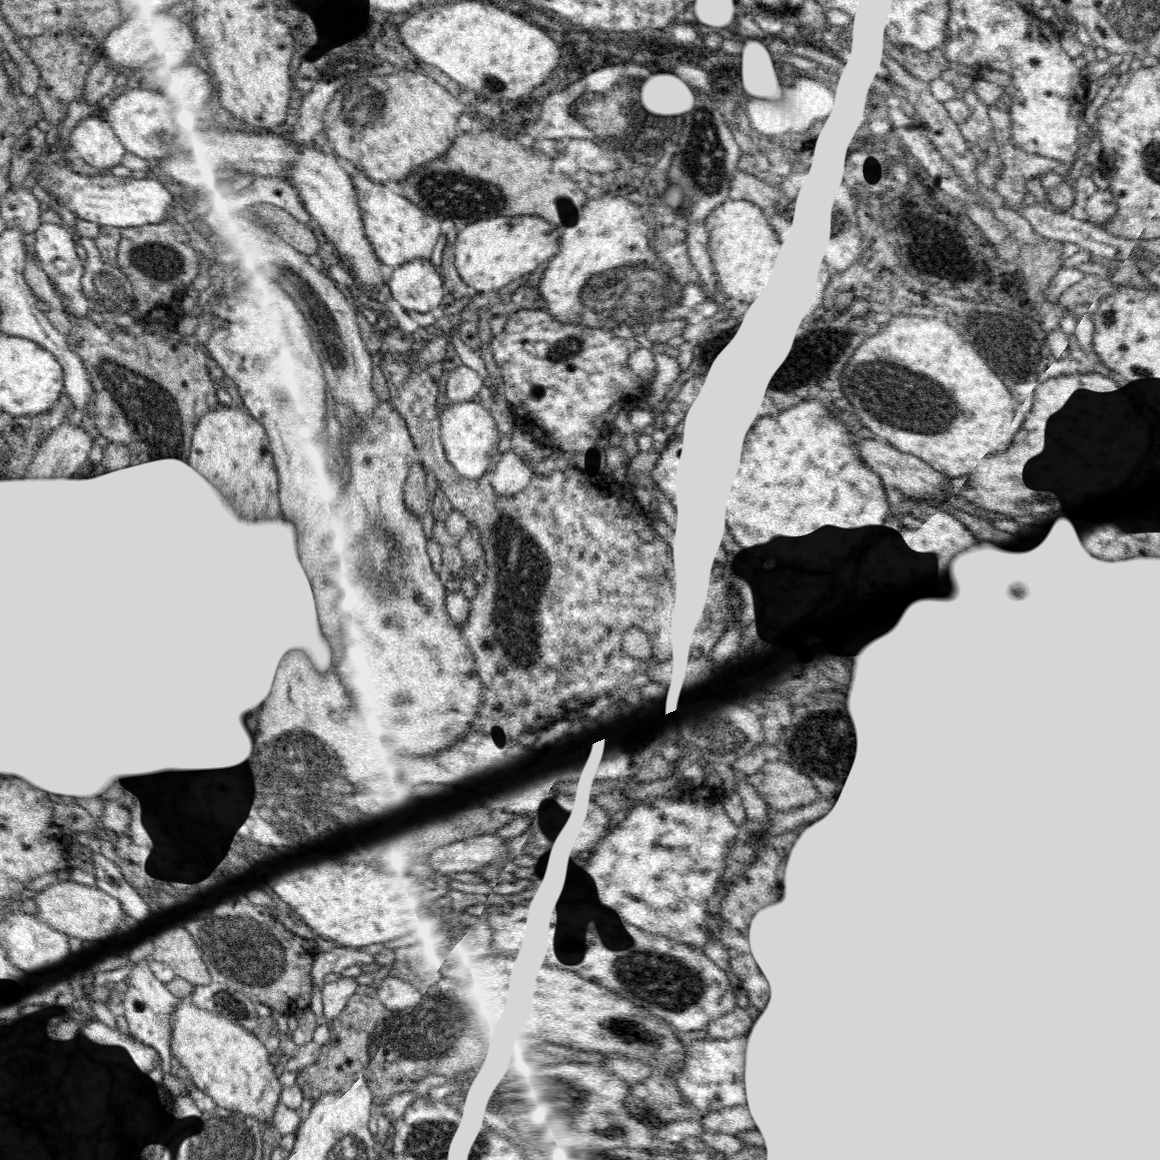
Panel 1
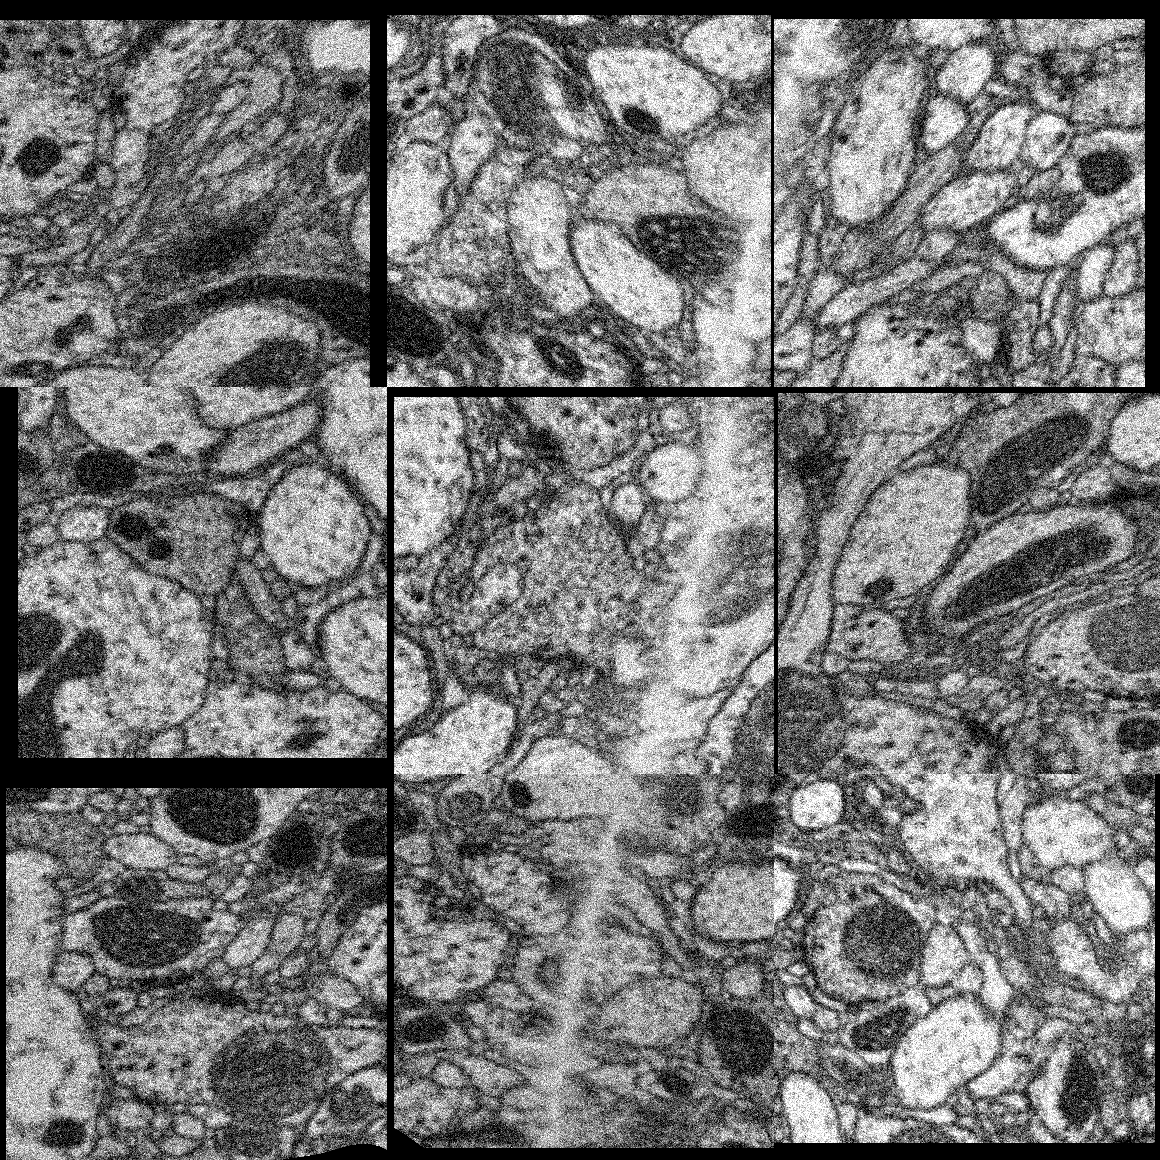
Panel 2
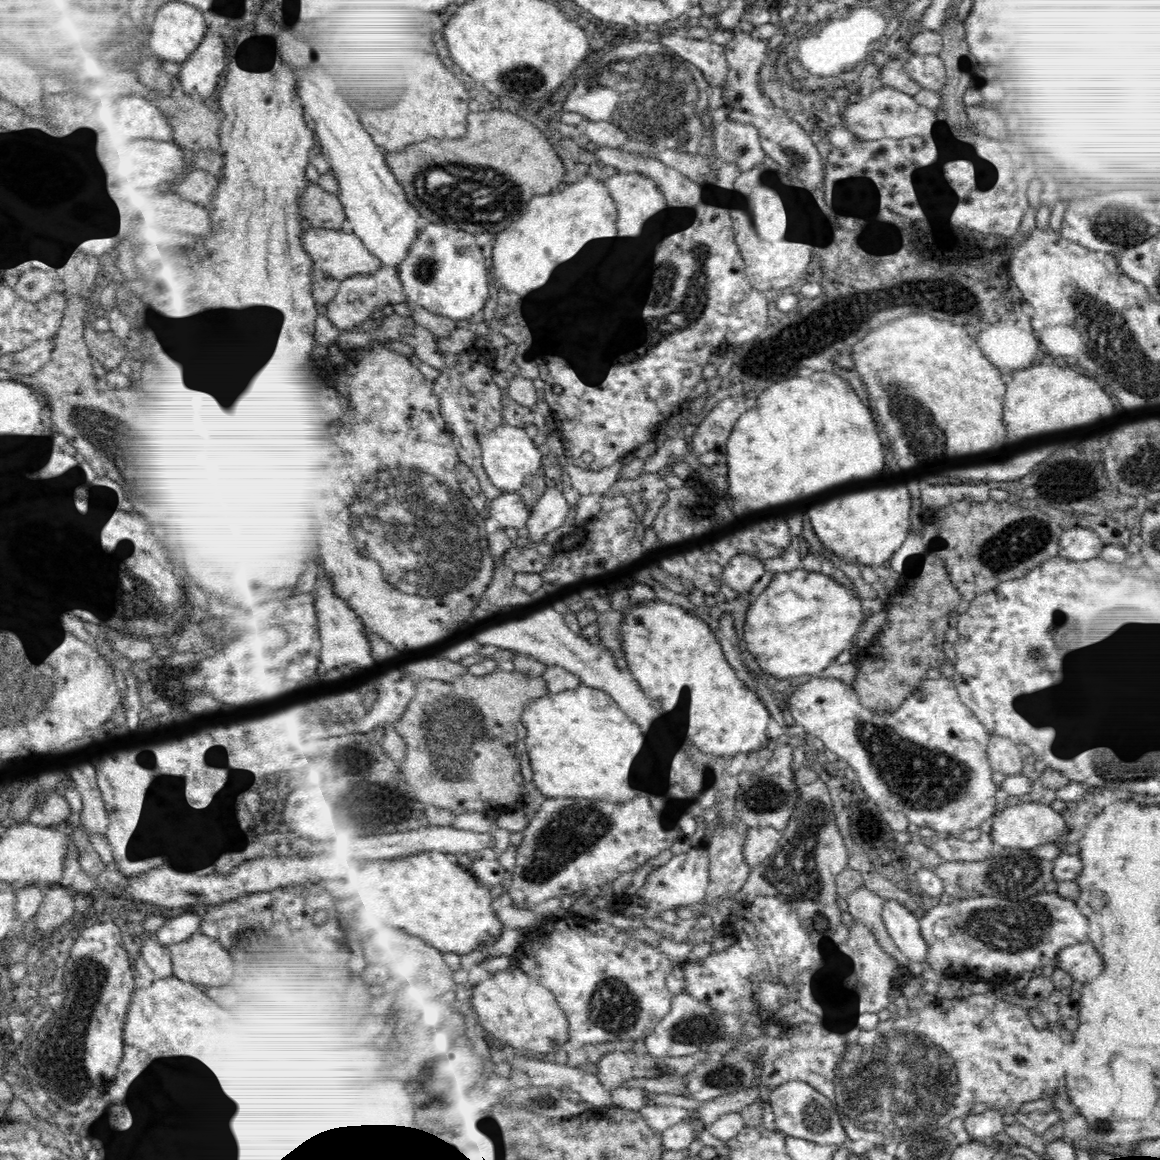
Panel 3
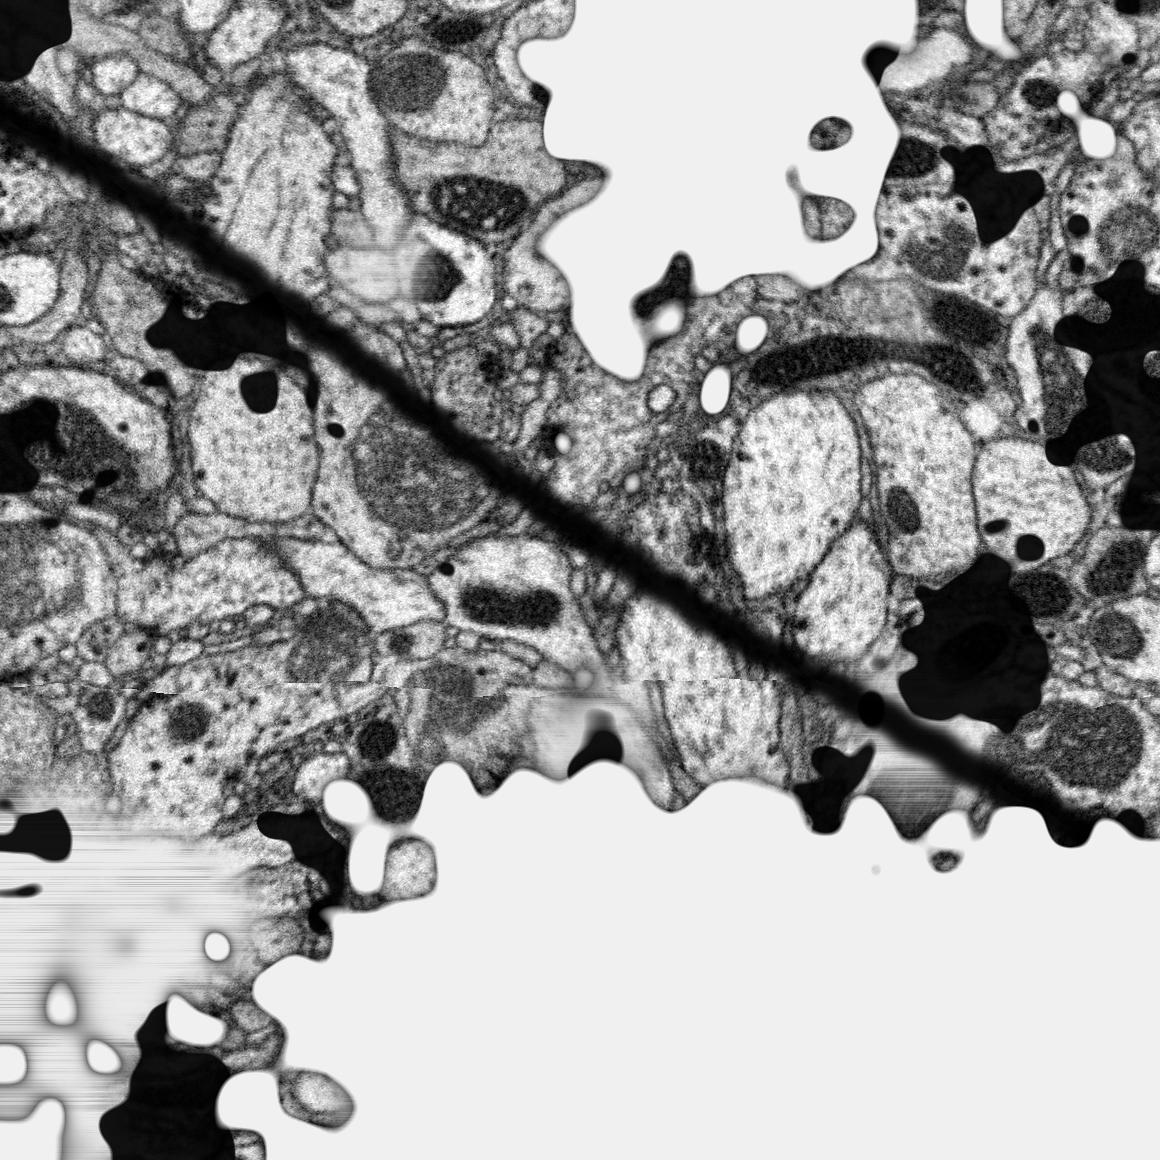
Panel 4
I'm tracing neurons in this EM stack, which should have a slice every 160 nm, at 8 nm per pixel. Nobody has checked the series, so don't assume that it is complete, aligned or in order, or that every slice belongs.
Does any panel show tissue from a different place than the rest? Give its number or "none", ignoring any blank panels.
none

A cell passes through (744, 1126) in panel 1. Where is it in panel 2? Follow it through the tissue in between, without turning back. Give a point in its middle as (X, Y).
(490, 1078)

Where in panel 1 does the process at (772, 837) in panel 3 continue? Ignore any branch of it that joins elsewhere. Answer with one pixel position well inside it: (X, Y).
(783, 786)

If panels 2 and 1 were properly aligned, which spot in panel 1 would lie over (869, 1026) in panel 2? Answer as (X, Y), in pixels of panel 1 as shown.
(269, 1021)

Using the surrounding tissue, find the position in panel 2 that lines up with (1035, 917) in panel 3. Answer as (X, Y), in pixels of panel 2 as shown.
(125, 930)

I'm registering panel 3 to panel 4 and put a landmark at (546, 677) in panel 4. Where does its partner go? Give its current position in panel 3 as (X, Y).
(553, 678)

